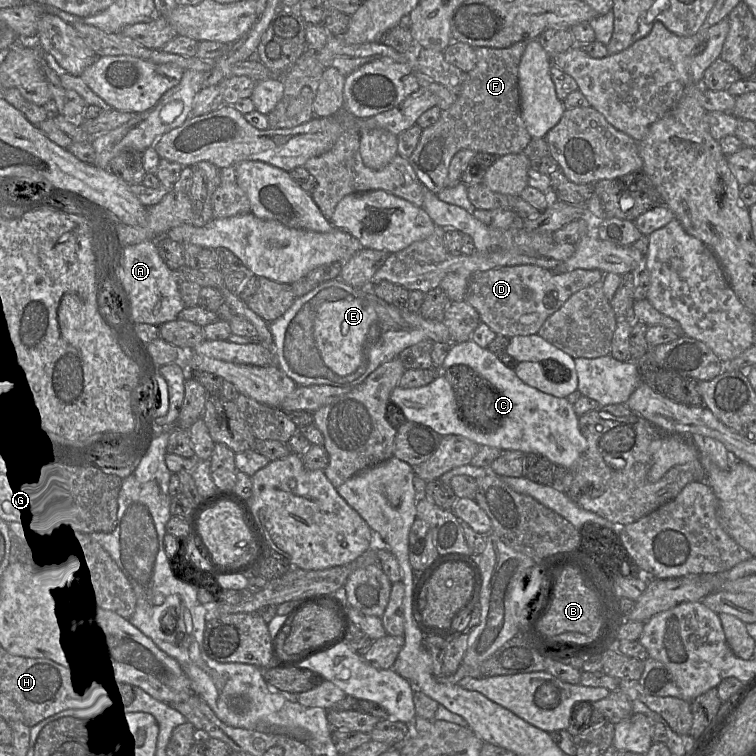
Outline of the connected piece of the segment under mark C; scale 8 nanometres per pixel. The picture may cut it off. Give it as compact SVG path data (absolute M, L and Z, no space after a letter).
M471 339L461 343L453 343L447 354L442 369L455 364L466 364L482 375L482 382L475 378L468 379L468 387L460 396L453 392L447 379L441 375L431 383L417 388L397 386L390 395L390 402L399 406L408 421L426 425L440 436L460 435L480 446L490 446L500 450L518 450L524 453L537 453L546 457L553 464L570 469L587 449L587 440L579 429L579 416L574 412L566 398L546 394L522 382L515 371L503 364L498 356L487 347L480 347Z

